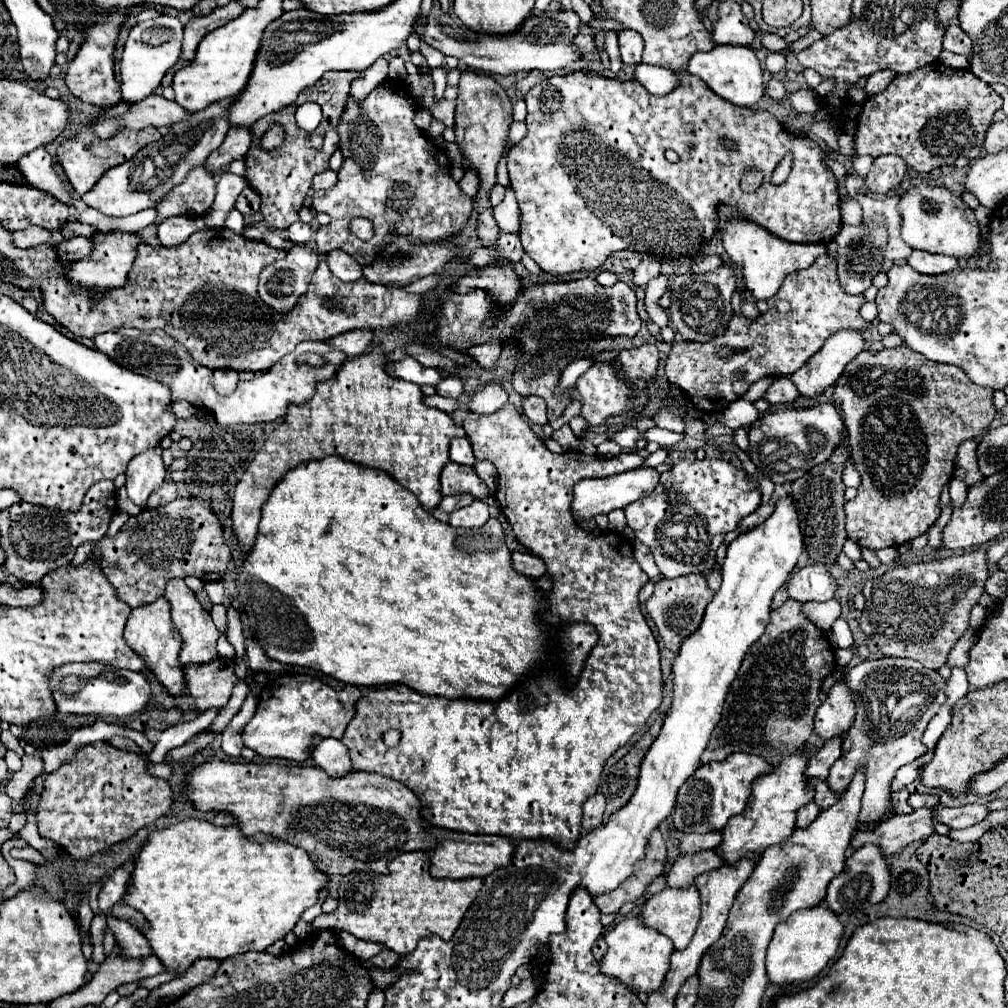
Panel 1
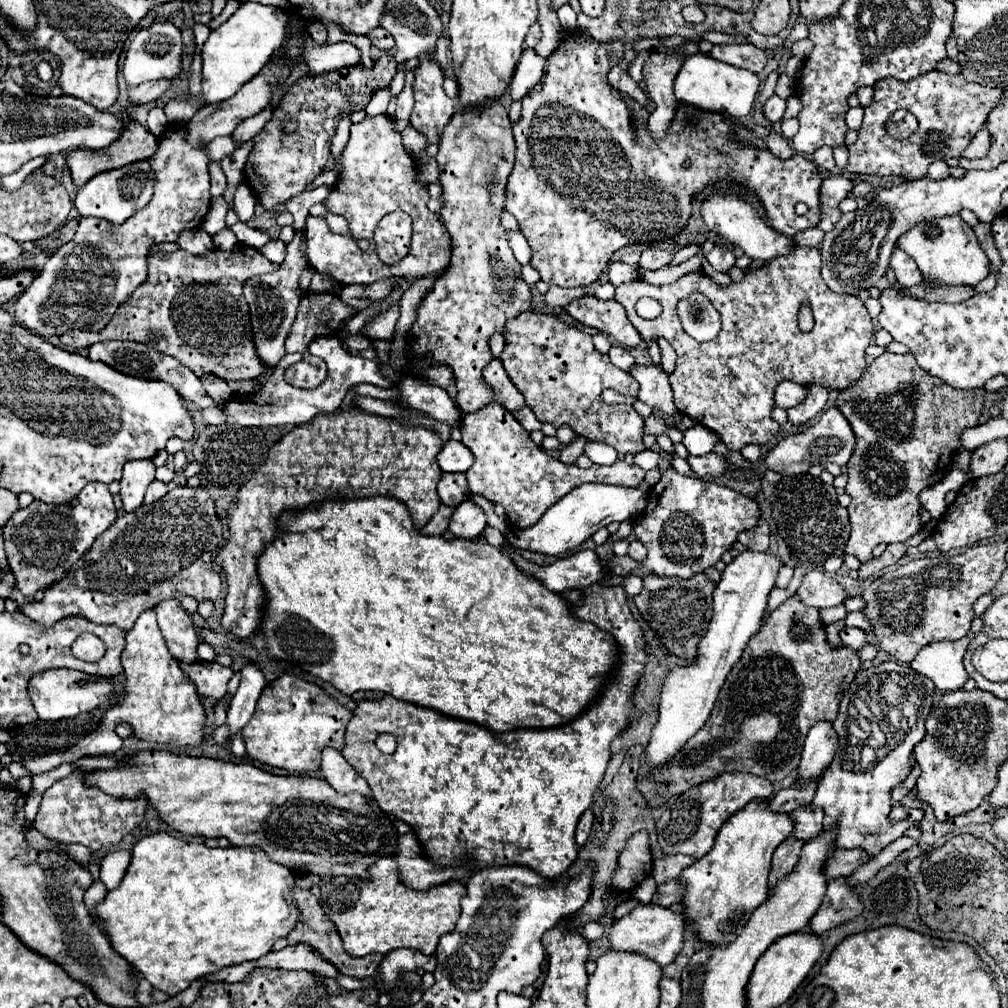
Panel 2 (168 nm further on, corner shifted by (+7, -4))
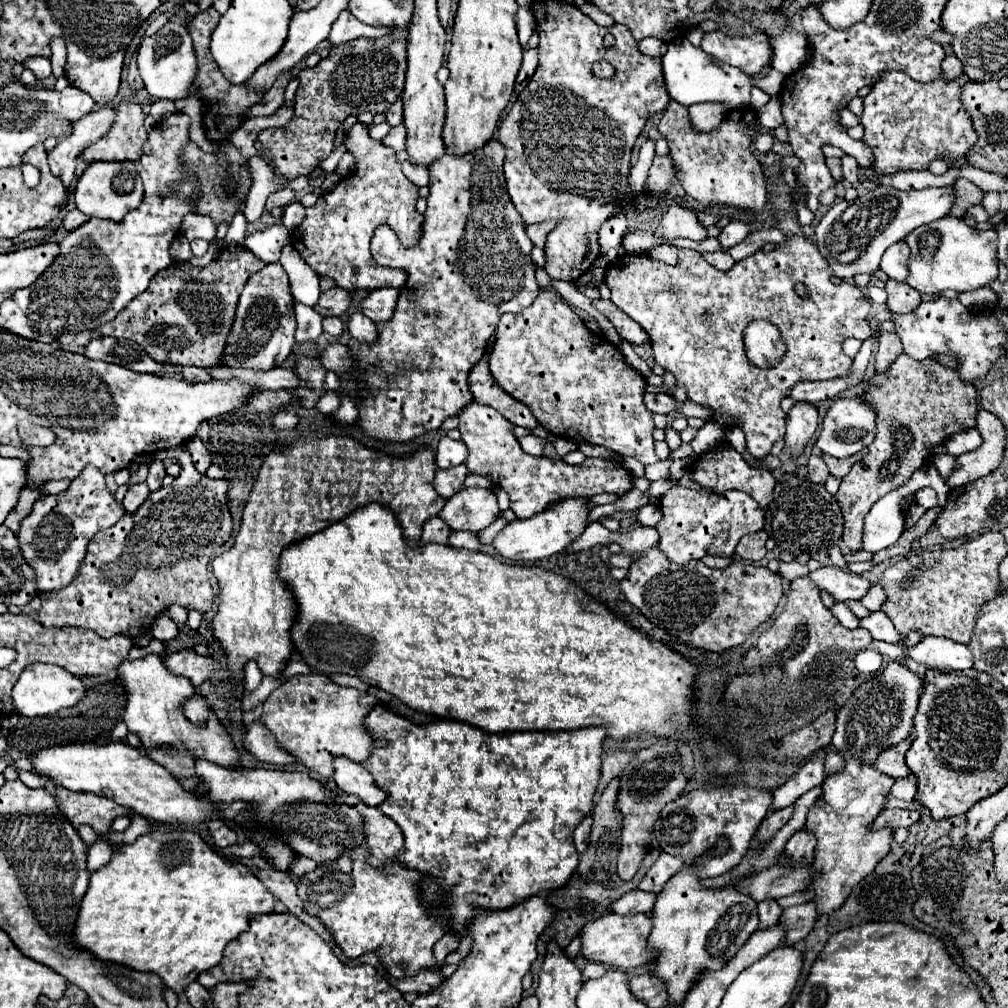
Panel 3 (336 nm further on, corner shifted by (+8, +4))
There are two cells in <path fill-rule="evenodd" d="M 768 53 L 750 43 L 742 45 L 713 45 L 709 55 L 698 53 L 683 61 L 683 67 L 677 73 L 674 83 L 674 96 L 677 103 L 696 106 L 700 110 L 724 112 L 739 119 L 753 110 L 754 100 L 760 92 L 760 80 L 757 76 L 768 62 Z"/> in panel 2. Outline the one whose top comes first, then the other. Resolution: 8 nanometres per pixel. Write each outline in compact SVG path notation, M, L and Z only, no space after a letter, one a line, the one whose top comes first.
M750 43L742 45L713 45L709 55L721 62L745 68L755 74L762 72L768 62L768 53Z
M698 53L683 61L674 83L677 103L696 106L700 110L724 112L739 119L753 110L754 100L760 92L760 80L754 72L721 62L711 55Z

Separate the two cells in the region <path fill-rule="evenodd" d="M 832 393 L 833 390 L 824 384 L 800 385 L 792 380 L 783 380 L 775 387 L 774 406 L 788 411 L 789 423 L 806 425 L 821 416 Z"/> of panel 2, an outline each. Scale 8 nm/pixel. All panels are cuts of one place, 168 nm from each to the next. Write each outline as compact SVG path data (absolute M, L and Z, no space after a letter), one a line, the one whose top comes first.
M783 380L775 387L774 406L783 410L790 410L796 404L805 399L806 389L804 385L796 384L792 380Z
M813 383L804 387L805 399L788 410L788 422L793 425L806 425L808 421L821 416L827 399L833 393L833 390L824 384Z

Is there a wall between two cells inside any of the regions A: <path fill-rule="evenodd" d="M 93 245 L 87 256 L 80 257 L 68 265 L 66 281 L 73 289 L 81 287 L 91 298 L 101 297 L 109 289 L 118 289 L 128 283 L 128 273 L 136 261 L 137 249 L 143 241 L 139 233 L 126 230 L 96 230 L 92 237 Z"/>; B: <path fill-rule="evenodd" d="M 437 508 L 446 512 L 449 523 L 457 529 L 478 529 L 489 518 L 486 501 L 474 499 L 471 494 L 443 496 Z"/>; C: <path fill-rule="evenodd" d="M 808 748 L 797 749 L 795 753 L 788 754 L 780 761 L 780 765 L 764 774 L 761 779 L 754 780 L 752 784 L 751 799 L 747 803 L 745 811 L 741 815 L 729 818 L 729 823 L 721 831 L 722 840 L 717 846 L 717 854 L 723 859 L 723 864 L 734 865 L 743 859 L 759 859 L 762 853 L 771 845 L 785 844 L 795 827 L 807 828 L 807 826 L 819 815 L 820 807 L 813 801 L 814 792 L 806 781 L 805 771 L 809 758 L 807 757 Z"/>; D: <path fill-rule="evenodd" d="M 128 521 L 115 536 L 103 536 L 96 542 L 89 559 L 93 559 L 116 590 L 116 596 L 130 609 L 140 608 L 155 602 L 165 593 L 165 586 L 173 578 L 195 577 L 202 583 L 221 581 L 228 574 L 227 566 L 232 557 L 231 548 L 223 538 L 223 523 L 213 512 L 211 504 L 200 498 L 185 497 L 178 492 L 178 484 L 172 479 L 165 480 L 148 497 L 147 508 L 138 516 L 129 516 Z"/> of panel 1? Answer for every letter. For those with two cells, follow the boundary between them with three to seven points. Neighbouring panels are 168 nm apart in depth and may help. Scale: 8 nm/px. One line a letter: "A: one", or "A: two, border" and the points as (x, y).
A: one
B: two, border (474, 501), (459, 507), (449, 514)
C: two, border (812, 801), (810, 800), (796, 813), (795, 826)
D: two, border (181, 495), (155, 507), (147, 508)

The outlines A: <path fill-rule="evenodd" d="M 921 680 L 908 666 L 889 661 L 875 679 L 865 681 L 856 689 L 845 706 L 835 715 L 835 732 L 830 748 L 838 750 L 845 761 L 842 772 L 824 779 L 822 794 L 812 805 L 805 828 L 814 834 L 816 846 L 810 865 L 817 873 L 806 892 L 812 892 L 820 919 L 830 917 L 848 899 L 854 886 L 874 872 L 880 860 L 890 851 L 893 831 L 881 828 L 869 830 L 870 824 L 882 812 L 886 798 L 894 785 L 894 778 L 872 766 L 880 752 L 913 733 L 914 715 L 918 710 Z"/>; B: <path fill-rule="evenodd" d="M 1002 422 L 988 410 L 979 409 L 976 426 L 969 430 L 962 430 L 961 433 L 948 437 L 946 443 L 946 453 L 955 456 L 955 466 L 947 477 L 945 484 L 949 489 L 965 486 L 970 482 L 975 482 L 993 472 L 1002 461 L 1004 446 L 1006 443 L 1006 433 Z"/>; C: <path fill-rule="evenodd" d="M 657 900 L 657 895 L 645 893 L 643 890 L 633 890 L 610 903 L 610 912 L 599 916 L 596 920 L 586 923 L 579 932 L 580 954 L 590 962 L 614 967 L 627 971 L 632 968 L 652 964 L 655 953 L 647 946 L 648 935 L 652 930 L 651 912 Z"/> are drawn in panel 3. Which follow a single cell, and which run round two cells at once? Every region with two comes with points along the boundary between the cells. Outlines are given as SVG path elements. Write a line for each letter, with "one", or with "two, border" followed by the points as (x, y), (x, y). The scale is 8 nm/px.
A: one
B: two, border (976, 427), (982, 441), (974, 449), (960, 453), (956, 457)
C: two, border (610, 912), (619, 915), (642, 912), (650, 915)

